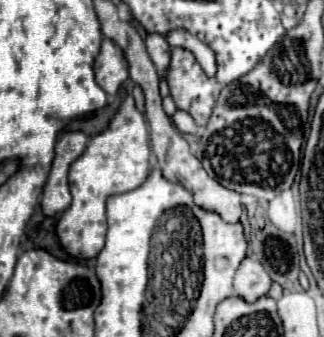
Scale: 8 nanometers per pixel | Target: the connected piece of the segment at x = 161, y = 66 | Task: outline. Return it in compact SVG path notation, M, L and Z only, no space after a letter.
M148 35L146 37L146 49L148 49L148 55L152 59L152 63L156 65L156 71L158 71L158 77L160 79L166 79L166 73L168 73L168 67L170 67L170 59L172 59L172 53L170 53L170 47L166 43L166 39L162 35Z

